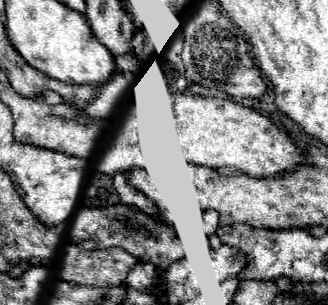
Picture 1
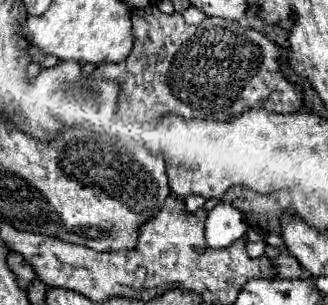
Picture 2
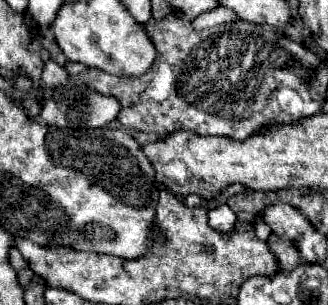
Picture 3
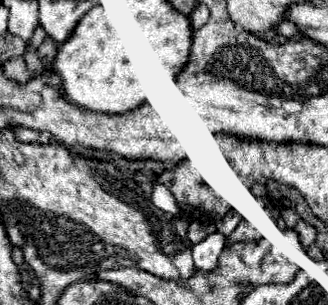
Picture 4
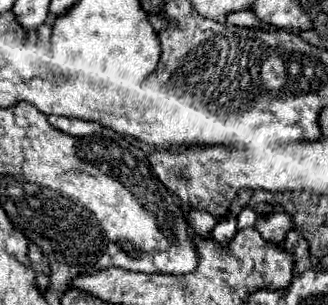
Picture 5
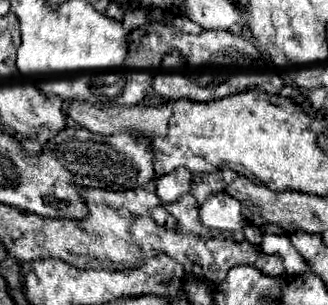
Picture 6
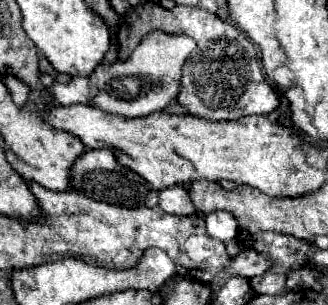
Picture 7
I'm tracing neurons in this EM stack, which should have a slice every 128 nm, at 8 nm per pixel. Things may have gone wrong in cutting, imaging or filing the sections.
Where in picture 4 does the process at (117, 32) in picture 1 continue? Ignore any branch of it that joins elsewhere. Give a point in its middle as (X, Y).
(58, 15)

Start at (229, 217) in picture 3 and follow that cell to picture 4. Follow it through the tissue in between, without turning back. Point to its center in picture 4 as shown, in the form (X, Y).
(205, 254)

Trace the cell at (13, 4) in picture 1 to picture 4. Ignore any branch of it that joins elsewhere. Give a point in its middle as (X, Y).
(118, 62)

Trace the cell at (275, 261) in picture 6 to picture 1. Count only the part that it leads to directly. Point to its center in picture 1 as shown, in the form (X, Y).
(254, 297)

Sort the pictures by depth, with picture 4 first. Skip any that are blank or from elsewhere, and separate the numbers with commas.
4, 5, 3, 2, 6, 7, 1

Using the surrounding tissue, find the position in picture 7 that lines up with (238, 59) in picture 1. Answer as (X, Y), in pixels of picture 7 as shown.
(244, 75)

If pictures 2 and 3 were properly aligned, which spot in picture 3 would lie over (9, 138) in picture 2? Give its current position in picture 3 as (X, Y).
(1, 134)

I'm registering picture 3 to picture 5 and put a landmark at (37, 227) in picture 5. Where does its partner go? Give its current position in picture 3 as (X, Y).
(30, 226)

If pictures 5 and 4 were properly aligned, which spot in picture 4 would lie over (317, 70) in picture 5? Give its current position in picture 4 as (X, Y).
(327, 70)

